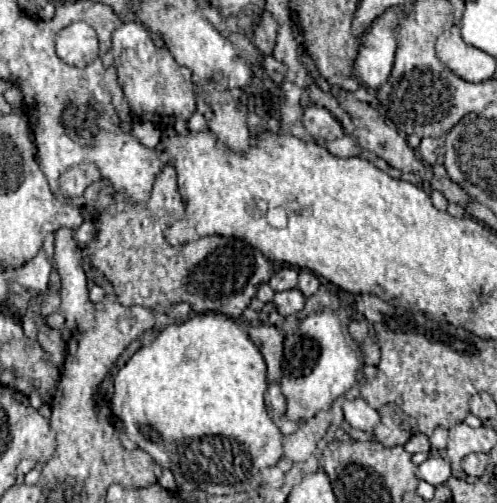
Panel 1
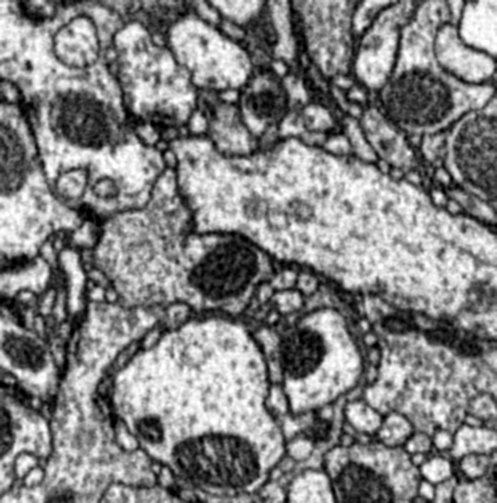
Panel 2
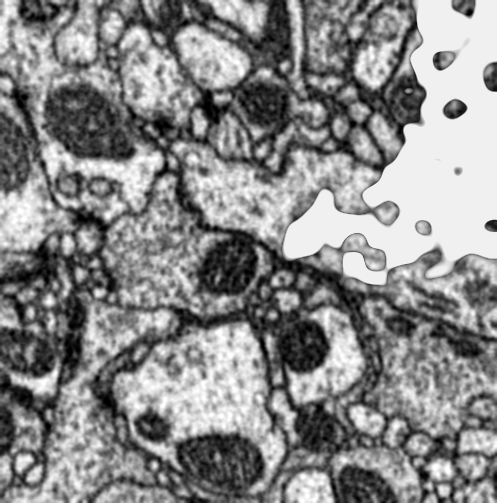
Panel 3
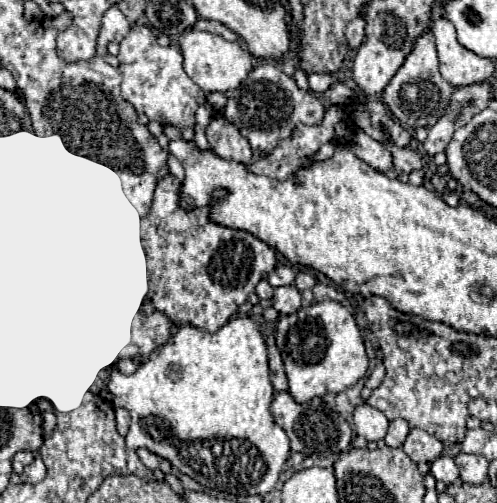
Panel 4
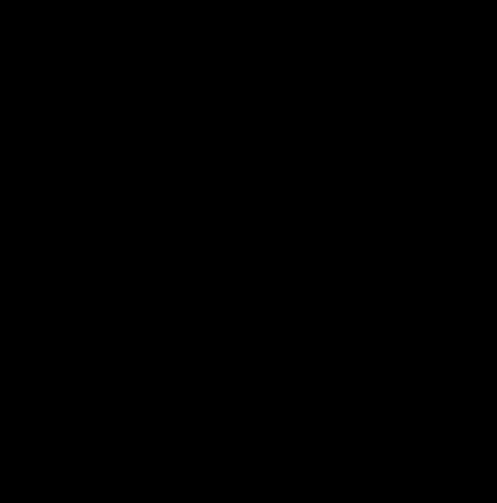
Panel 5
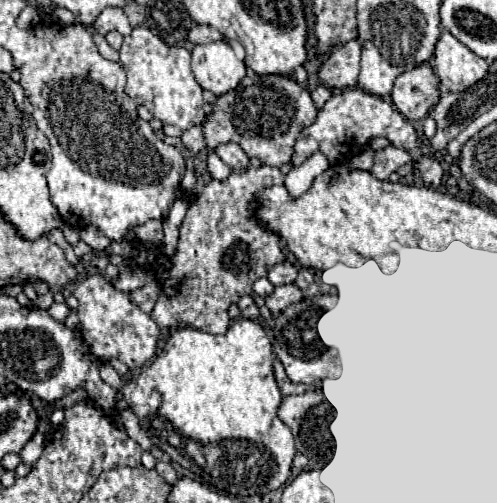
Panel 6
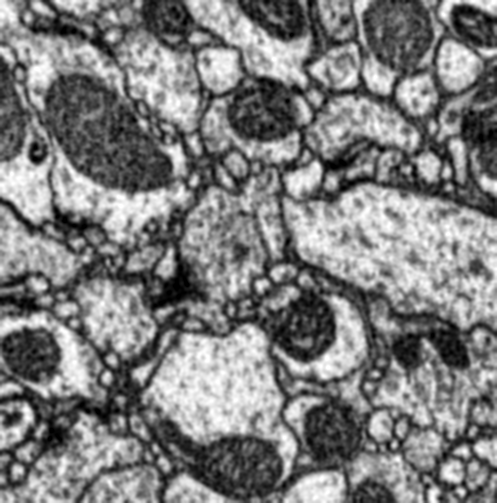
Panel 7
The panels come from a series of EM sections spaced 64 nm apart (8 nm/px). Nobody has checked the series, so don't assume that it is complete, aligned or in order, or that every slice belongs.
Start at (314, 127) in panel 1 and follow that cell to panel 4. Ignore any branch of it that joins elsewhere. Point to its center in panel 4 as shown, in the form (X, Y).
(266, 109)

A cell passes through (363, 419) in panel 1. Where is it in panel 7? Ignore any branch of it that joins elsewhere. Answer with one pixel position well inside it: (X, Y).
(381, 426)

